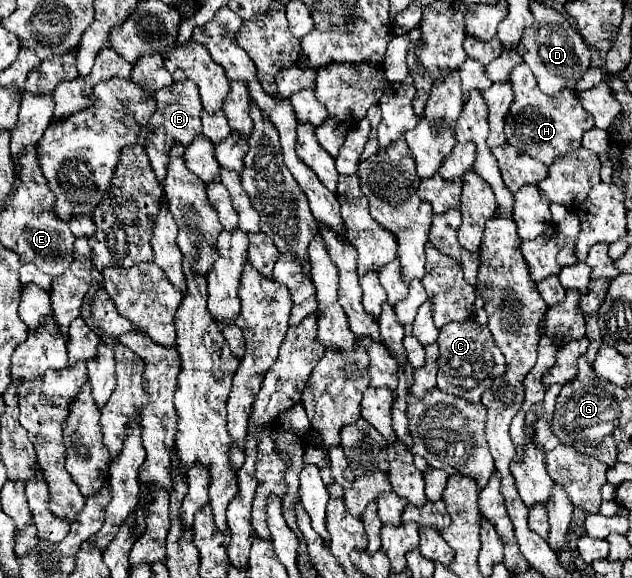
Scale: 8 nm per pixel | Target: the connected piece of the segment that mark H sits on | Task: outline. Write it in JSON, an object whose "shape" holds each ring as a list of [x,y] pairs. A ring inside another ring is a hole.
{"shape":[[[526,64],[514,66],[514,72],[510,72],[510,84],[514,88],[516,100],[506,116],[508,144],[524,150],[546,166],[550,166],[558,156],[580,148],[582,134],[594,128],[594,118],[582,108],[573,91],[565,90],[558,96],[546,96],[538,88],[534,74],[530,72],[530,68],[526,68]]]}

